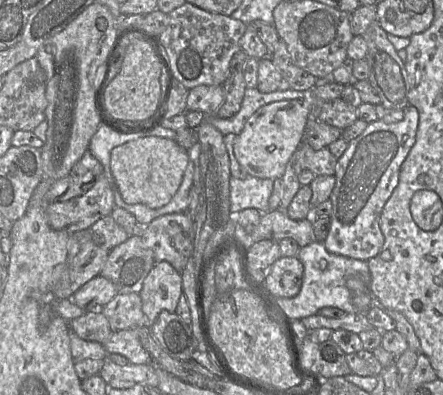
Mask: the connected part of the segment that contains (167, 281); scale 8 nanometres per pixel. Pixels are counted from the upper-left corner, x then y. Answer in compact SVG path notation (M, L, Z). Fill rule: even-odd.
M156 262L140 291L146 323L153 324L162 311L175 313L183 294L181 274L168 262Z

